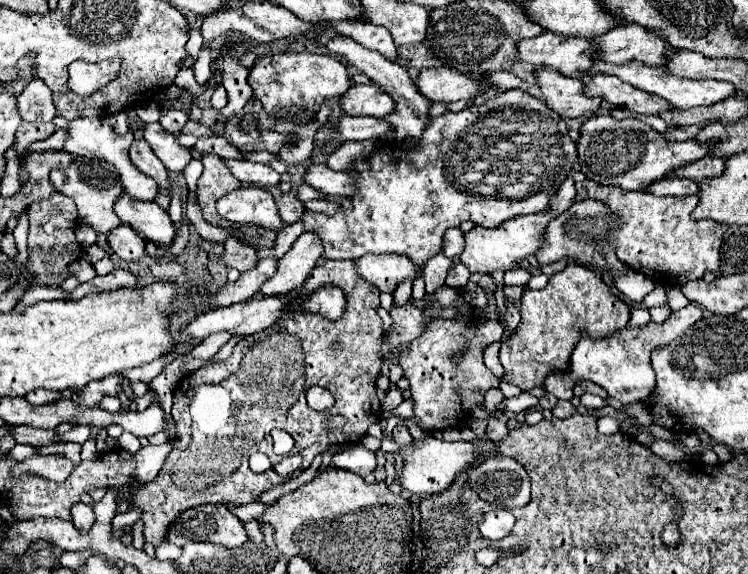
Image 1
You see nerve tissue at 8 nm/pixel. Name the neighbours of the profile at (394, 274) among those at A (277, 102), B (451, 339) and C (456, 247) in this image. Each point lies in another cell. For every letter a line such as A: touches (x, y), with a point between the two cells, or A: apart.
A: apart
B: apart
C: apart

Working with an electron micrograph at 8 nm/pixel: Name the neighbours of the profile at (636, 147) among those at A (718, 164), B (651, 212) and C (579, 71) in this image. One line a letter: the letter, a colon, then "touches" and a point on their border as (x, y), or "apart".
A: touches (691, 161)
B: touches (616, 185)
C: apart

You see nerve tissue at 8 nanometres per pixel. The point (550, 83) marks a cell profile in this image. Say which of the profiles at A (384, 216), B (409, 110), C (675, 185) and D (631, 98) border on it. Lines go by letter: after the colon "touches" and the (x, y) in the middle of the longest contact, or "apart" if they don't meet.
A: touches (552, 109)
B: apart
C: apart
D: touches (591, 95)

